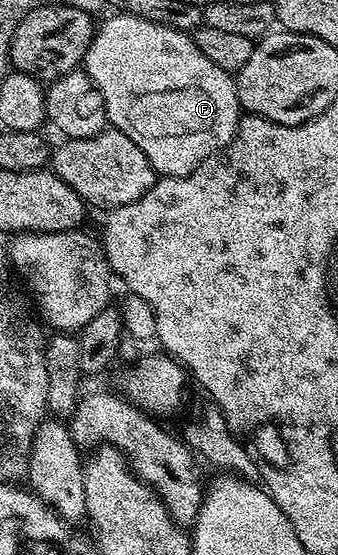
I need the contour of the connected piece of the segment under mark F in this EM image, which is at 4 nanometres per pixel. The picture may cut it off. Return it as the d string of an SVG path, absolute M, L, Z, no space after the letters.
M93 39L86 51L84 70L104 97L109 126L124 133L124 137L132 137L159 176L190 175L199 163L223 151L238 131L238 90L234 88L231 72L212 65L212 61L196 49L196 45L178 47L178 43L126 43L126 39Z

